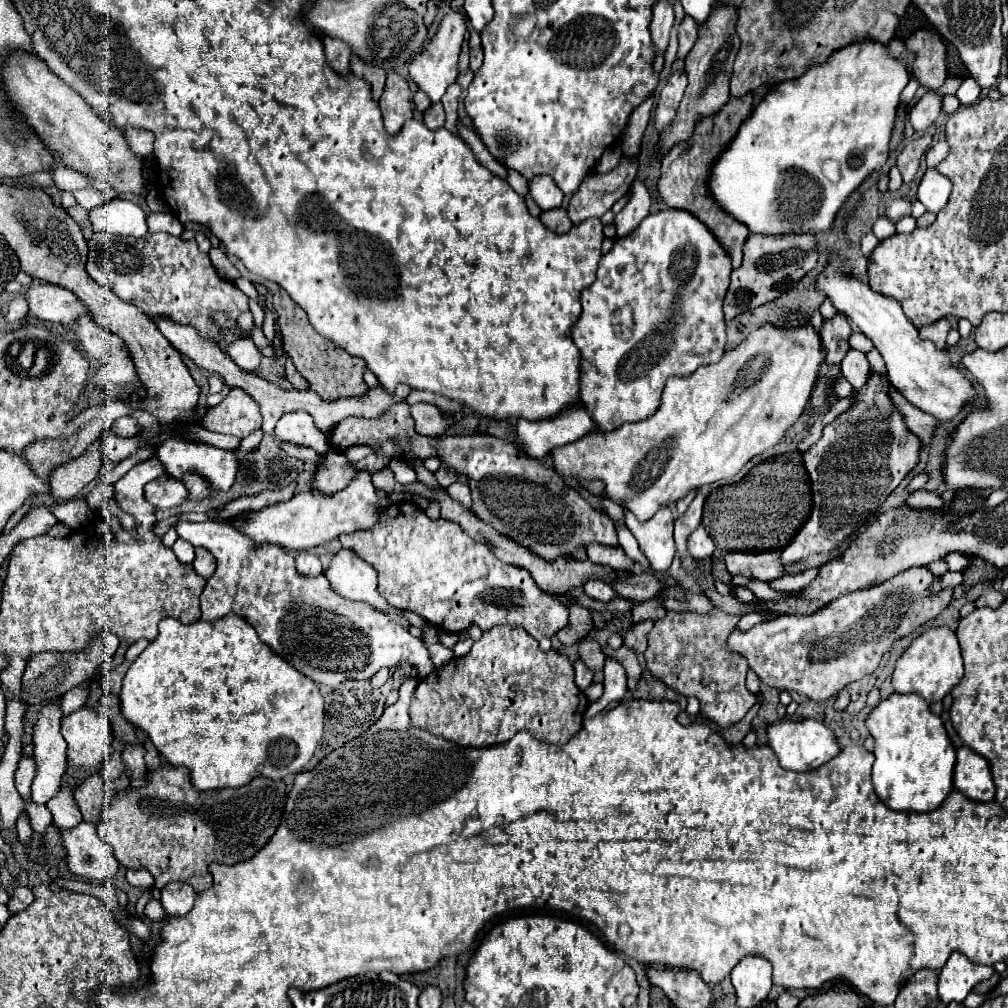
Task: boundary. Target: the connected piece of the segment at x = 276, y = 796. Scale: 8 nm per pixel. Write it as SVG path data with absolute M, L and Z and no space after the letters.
M164 764L160 770L148 770L148 786L126 788L122 792L112 792L110 802L102 808L96 822L98 834L114 846L116 858L126 868L146 868L154 876L154 886L164 888L172 880L186 882L196 894L212 886L212 876L208 866L212 862L236 864L250 858L260 850L268 838L276 832L282 818L282 808L286 802L286 784L282 780L254 778L242 788L222 788L222 790L196 790L190 782L190 774L182 766Z

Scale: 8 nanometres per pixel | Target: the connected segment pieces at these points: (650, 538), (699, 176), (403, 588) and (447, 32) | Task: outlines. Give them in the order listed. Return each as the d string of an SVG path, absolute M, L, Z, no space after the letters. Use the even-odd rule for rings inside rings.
M624 508L624 522L628 530L640 544L640 550L650 562L650 568L658 574L664 574L676 554L674 538L672 538L672 524L674 514L668 508L660 508L650 520L640 522L630 510Z
M746 94L744 98L730 98L730 102L720 110L722 116L708 116L700 118L696 122L696 130L688 142L678 144L668 156L664 156L662 166L660 166L660 182L658 182L658 192L662 200L670 208L686 210L692 216L696 216L722 244L722 248L728 252L732 260L732 268L738 268L742 264L742 246L748 238L748 228L740 220L736 220L732 214L726 214L716 202L712 202L712 194L708 194L708 178L712 164L716 158L724 152L724 146L732 142L732 138L738 134L740 124L744 118L748 120L752 114L752 94ZM720 120L720 128L714 128L714 122Z
M396 502L388 506L376 526L354 534L342 534L340 542L346 550L354 550L360 558L376 568L378 590L392 606L416 612L444 632L458 634L468 630L472 624L478 624L482 630L490 630L492 626L512 622L524 626L530 636L540 640L542 636L554 636L568 624L568 610L564 604L558 598L544 594L526 568L500 562L486 542L476 542L470 538L460 524L444 518L430 520L424 510L412 502Z
M448 10L448 14L442 18L442 22L436 28L436 32L430 36L430 40L424 44L424 48L408 64L410 78L418 84L420 90L424 90L428 94L428 98L432 102L440 102L440 98L446 92L446 88L456 82L456 76L458 76L458 54L460 54L460 46L462 46L462 40L464 40L464 32L466 32L464 16L456 14L454 10Z

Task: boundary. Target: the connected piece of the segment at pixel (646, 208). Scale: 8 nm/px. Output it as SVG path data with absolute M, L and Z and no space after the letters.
M634 182L632 184L632 194L630 194L630 202L626 204L626 208L622 212L616 214L616 234L618 236L628 236L650 212L650 194L646 190L646 186L642 182Z

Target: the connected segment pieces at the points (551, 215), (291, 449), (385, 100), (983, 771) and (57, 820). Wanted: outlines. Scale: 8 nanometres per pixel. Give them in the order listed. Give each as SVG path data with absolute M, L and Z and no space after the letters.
M554 208L554 210L542 212L540 220L542 220L542 224L546 228L550 228L556 234L566 234L572 228L572 222L570 222L570 218L568 218L564 208Z
M288 444L284 448L290 456L296 456L300 460L306 460L306 462L314 462L314 464L320 464L322 462L322 456L316 456L316 452L308 446L294 446L294 444Z
M390 72L384 94L378 104L384 116L386 130L390 134L396 134L404 126L404 122L412 118L412 94L406 78L396 72Z
M968 746L958 750L958 762L954 768L954 788L964 792L976 802L994 800L996 786L990 772L990 764L978 752Z
M60 788L60 792L46 806L52 812L53 823L60 828L73 828L83 821L82 814L74 802L72 788Z

